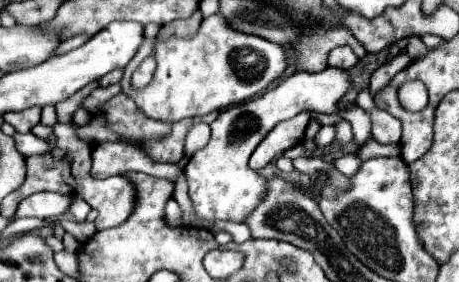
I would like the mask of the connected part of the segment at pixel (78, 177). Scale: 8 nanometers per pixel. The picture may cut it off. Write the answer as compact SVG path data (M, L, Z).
M55 123L53 125L53 133L55 133L55 145L65 149L67 153L73 155L73 163L71 163L71 175L75 177L75 195L81 195L99 215L95 219L95 225L99 231L107 229L107 227L117 227L121 225L129 215L131 209L135 205L135 189L133 185L117 175L117 177L107 177L107 179L95 179L89 173L89 145L85 141L81 141L75 133L75 125L65 125L65 123Z

